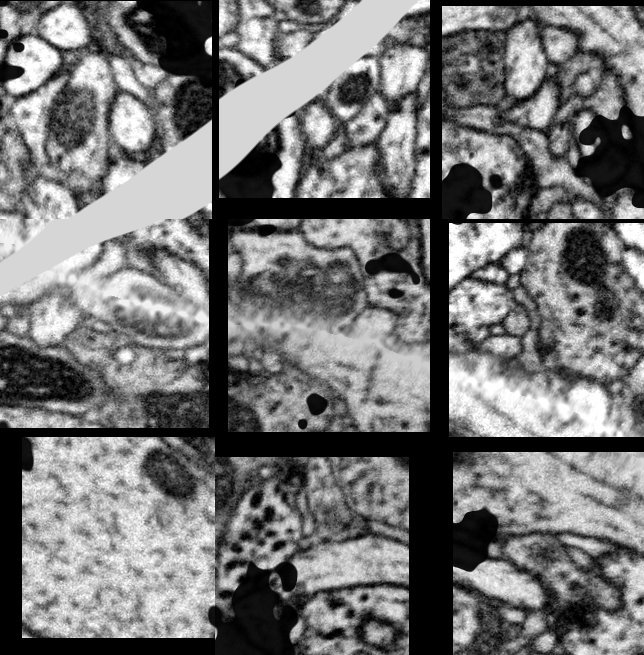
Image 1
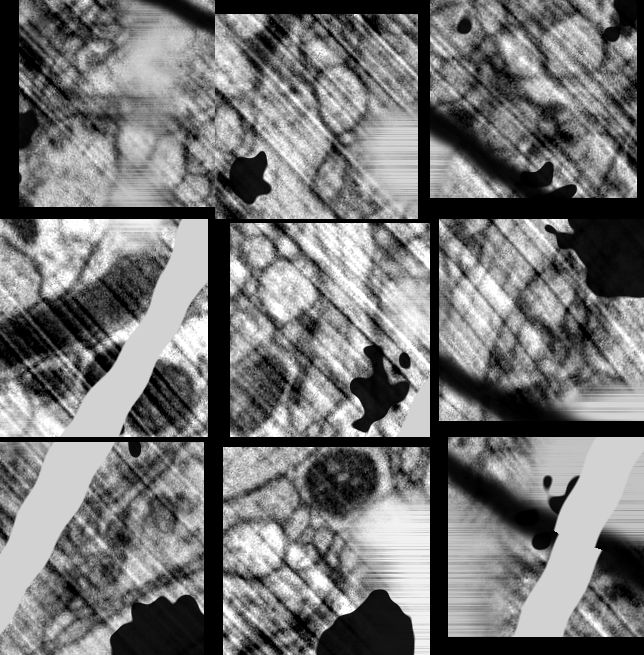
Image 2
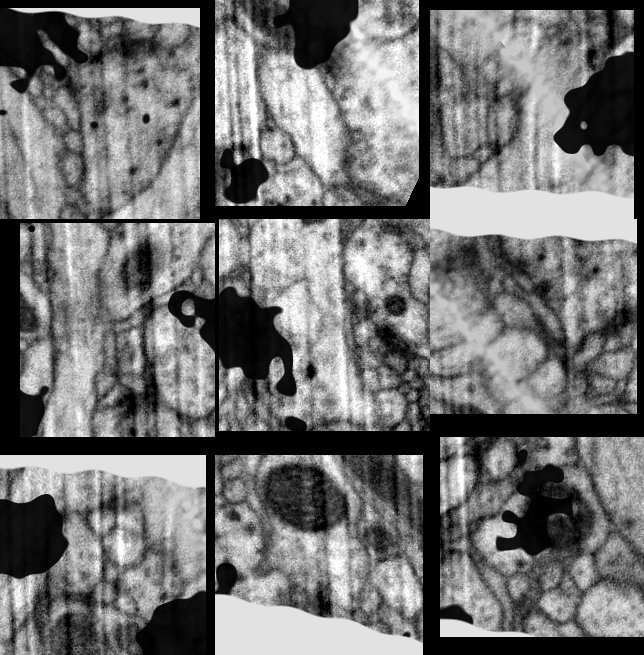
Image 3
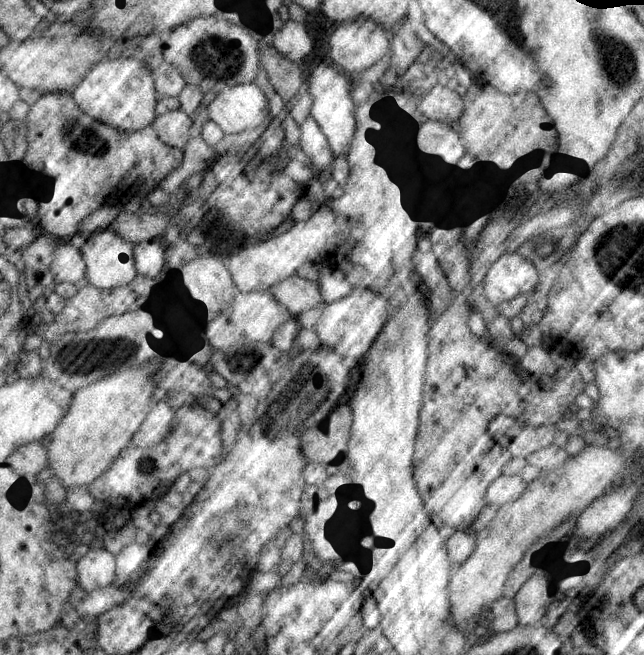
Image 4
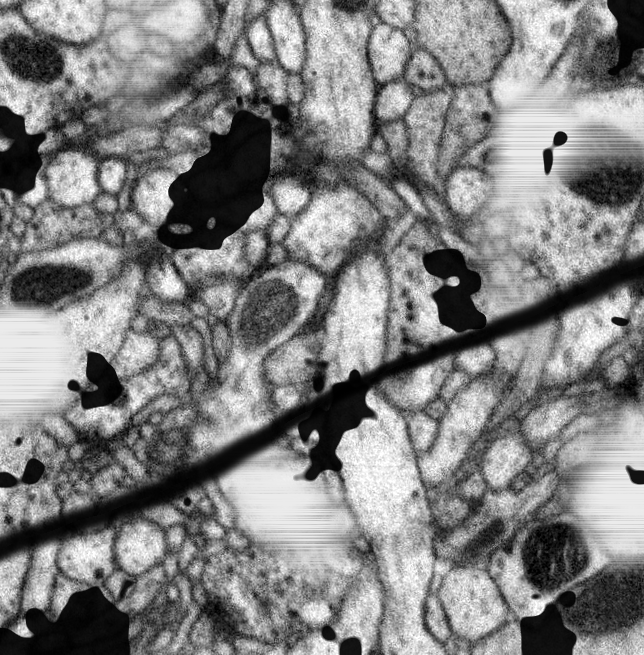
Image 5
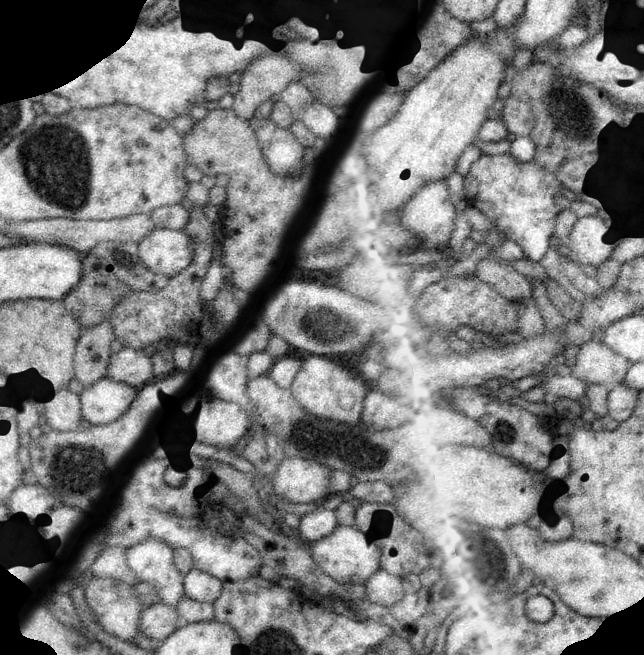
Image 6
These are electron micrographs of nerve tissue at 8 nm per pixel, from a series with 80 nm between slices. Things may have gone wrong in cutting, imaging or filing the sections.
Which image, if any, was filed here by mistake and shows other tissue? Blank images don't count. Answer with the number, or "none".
1

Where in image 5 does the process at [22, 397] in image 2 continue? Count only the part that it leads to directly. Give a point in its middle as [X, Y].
[464, 189]

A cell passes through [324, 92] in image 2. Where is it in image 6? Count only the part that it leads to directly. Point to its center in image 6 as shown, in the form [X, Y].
[104, 403]

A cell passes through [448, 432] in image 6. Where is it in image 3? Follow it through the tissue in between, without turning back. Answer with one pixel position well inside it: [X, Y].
[423, 267]

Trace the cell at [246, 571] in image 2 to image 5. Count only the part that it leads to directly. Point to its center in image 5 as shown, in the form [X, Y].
[67, 3]

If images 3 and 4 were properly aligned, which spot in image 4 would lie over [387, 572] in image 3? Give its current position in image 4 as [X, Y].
[528, 272]

